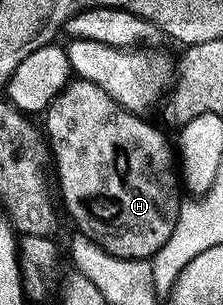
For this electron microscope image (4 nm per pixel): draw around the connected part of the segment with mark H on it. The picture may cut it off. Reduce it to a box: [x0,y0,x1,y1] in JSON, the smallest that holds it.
[44,79,184,260]

